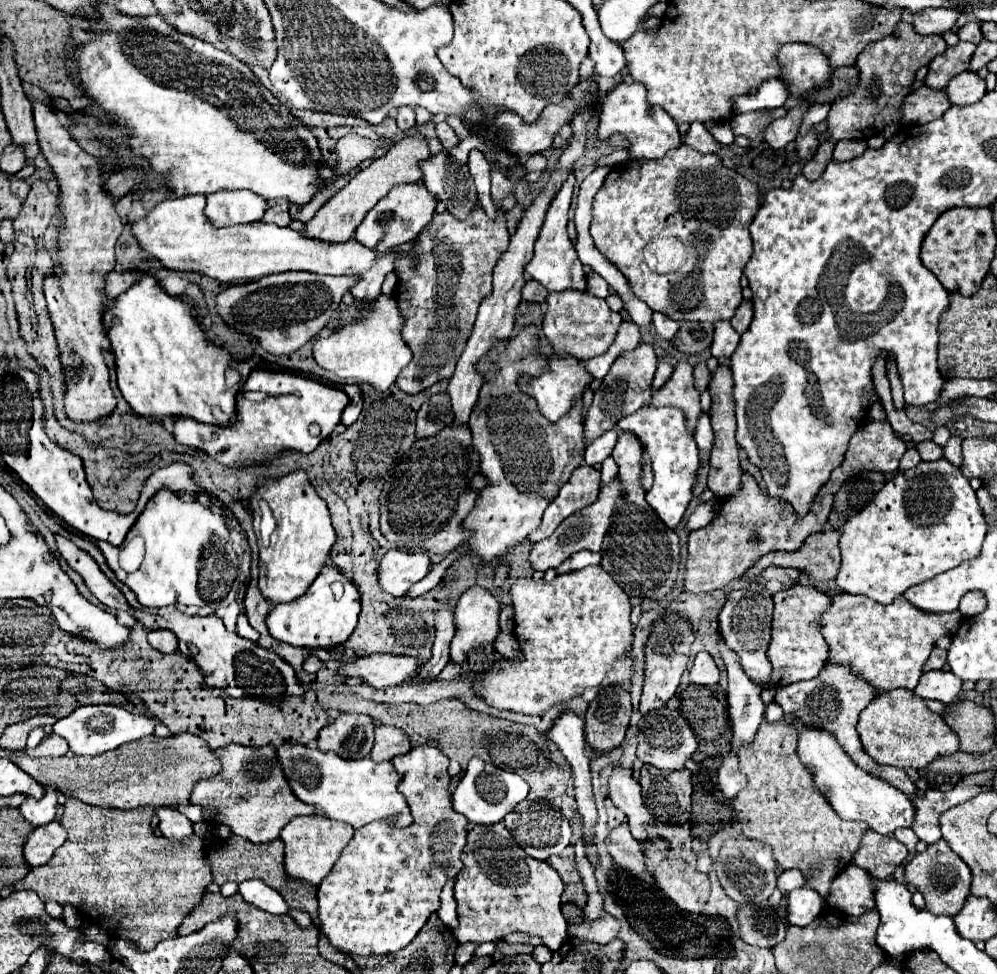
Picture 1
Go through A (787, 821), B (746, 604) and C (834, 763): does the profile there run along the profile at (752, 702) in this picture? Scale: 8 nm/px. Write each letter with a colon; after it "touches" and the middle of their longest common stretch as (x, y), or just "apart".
A: touches (753, 738)
B: touches (740, 665)
C: apart

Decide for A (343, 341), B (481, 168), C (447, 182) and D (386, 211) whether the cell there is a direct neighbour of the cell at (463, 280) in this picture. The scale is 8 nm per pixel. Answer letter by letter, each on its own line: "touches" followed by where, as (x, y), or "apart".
A: touches (402, 337)
B: touches (490, 198)
C: touches (464, 217)
D: touches (421, 230)

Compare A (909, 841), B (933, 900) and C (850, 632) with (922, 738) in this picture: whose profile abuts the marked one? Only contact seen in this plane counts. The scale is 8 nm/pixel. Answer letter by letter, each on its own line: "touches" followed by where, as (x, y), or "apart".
A: apart
B: apart
C: touches (896, 689)

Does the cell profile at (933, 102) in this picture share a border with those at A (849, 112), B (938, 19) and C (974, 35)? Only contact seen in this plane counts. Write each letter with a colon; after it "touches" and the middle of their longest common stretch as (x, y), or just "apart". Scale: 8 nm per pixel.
A: touches (899, 107)
B: apart
C: apart

